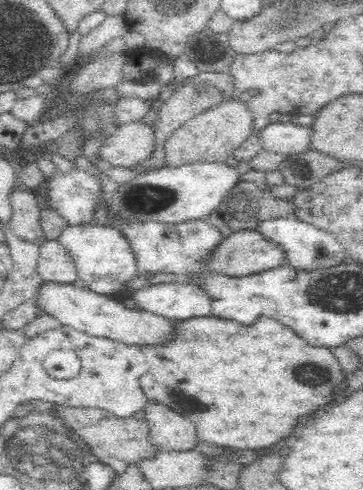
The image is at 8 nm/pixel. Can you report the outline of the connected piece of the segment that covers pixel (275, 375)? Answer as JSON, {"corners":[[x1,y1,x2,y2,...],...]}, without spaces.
{"corners":[[203,316,178,321,176,326,179,326,177,342,170,342,169,346,143,347,149,370,141,376,140,385,148,400,157,398,193,419,198,440,203,442,235,450,269,450,279,440,295,434,299,418,333,402,335,390,347,375,329,346,311,346,295,330,269,317,261,317,252,325,242,325,219,317]]}

